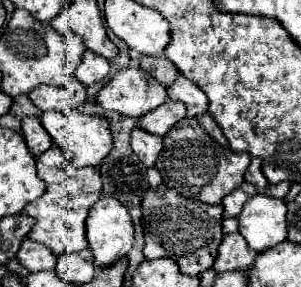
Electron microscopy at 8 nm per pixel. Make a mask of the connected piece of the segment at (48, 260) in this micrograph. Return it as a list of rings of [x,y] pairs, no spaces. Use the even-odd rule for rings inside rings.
[[[29,237],[23,241],[17,253],[17,259],[29,271],[49,271],[49,269],[55,269],[55,263],[57,263],[57,257],[51,249],[43,247],[43,243],[37,243]]]

